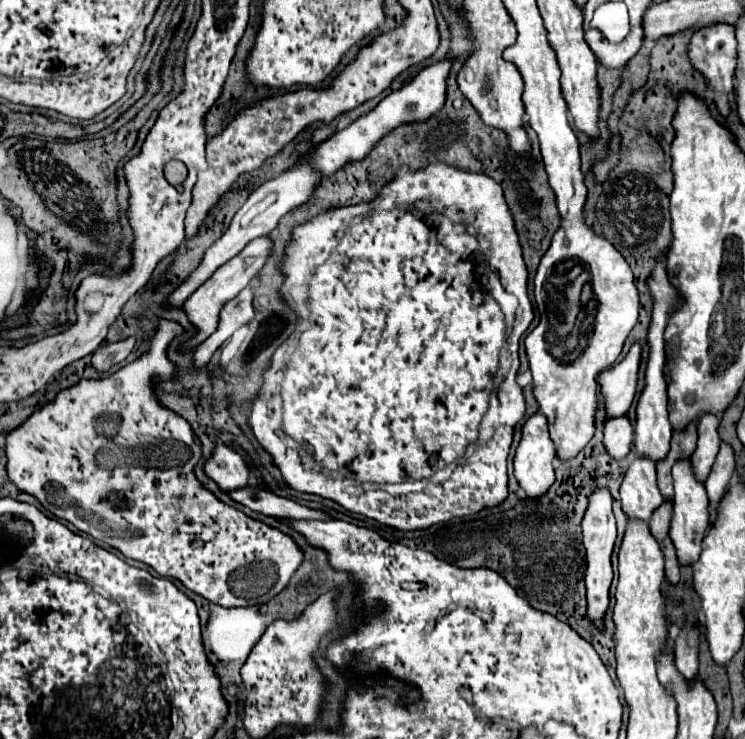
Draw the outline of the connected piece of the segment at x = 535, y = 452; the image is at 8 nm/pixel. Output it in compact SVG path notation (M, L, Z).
M536 411L522 425L522 439L514 457L514 475L530 497L540 497L554 483L556 447L548 433L548 419Z

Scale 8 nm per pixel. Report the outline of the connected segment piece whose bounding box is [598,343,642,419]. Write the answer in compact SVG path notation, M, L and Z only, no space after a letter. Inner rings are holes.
M632 345L630 353L626 355L620 365L614 365L612 369L606 369L600 373L598 383L602 387L604 395L604 407L606 407L606 419L626 415L626 411L632 405L634 393L636 393L636 379L638 379L638 365L640 365L640 345Z

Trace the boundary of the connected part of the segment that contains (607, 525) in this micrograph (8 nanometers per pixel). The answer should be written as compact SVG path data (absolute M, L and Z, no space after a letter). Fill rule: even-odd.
M596 489L594 495L590 497L590 505L586 509L584 521L582 521L582 543L586 547L586 615L588 619L596 625L596 629L604 631L604 615L608 611L608 589L612 583L612 565L610 565L610 555L612 547L616 541L616 521L612 515L612 497L606 489Z

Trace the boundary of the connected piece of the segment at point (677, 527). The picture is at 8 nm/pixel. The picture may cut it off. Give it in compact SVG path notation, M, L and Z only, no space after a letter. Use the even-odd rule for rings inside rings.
M690 459L678 461L672 469L672 477L674 477L674 517L670 525L670 539L674 541L678 561L684 565L690 565L700 557L702 539L704 539L706 529L710 527L710 501L708 501L704 483L696 481L696 475L692 473Z

